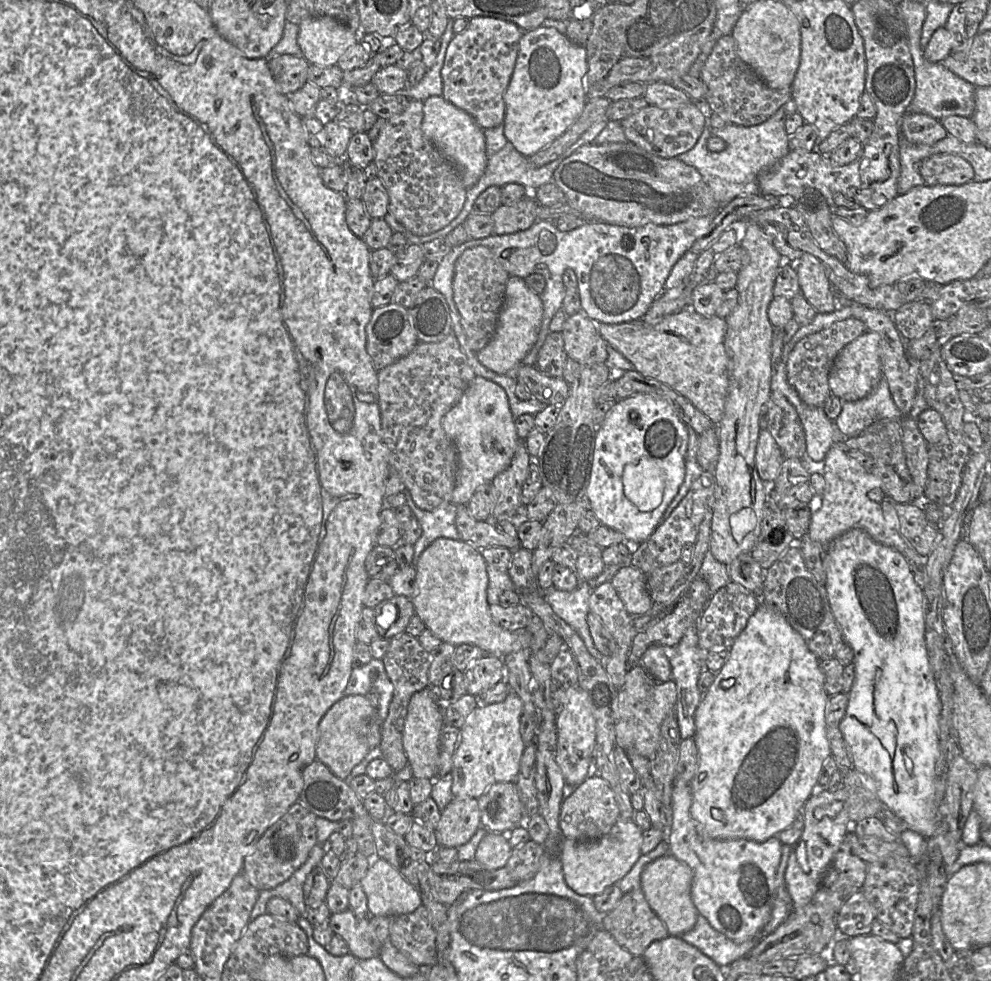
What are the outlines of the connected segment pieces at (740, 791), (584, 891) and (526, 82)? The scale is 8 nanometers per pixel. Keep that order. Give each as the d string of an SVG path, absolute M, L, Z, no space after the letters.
M751 553L737 556L728 565L728 571L730 581L756 594L760 603L695 712L698 767L690 783L690 813L697 826L711 838L764 842L787 829L818 789L820 772L831 752L826 737L826 708L830 697L824 690L820 660L782 615L761 602L766 571Z
M620 816L611 831L597 840L564 838L560 845L560 860L569 888L583 896L596 896L620 881L630 871L641 854L643 831L633 819Z
M540 26L524 32L514 70L504 94L504 136L529 157L560 137L579 117L586 102L587 52L555 28Z

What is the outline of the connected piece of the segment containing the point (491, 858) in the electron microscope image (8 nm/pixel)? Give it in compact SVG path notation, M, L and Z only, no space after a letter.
M488 832L480 841L474 860L489 869L502 868L506 866L512 849L507 834Z

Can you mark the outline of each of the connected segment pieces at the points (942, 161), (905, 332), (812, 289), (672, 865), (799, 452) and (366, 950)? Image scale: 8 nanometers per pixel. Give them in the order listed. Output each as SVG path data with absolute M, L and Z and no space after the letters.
M946 153L931 155L919 166L924 186L962 185L974 178L974 170L969 162L960 156Z
M925 300L908 302L892 316L901 337L908 340L922 336L934 321L931 305Z
M804 254L798 260L789 262L794 263L796 268L801 293L814 307L814 309L818 313L829 313L834 311L838 306L838 298L836 296L836 291L830 284L821 262L811 254Z
M668 853L647 864L641 873L641 888L645 898L661 919L670 936L680 937L690 931L699 916L691 899L692 869Z
M772 392L763 406L763 425L770 432L784 458L803 459L806 438L795 407L779 392Z
M349 908L332 914L329 919L335 935L341 936L349 947L349 954L370 959L380 955L382 943L370 925L370 917L358 917Z

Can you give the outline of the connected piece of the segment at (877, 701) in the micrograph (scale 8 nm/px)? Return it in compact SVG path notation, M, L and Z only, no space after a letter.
M850 529L833 539L826 545L826 582L825 589L834 618L839 625L844 641L853 650L854 681L848 692L846 713L839 724L839 730L847 744L853 769L868 776L877 788L877 794L883 804L893 812L904 824L906 829L912 830L926 839L932 838L939 832L939 804L935 791L936 764L940 757L939 747L939 717L941 701L936 680L929 663L925 642L925 597L923 589L915 581L915 577L905 557L894 548L873 540L862 529Z

